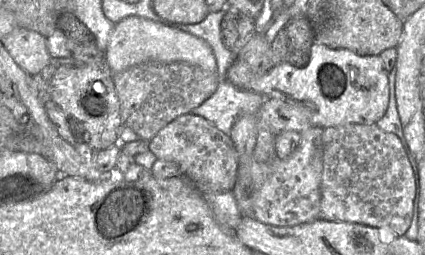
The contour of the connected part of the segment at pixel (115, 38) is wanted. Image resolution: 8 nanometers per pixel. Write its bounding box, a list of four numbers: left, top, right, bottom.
[105,16,217,74]

